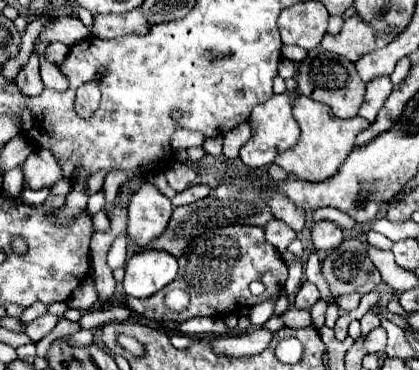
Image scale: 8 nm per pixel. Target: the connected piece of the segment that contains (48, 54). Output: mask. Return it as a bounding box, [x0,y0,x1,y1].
[45,43,69,65]

